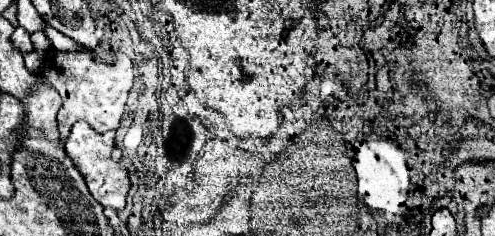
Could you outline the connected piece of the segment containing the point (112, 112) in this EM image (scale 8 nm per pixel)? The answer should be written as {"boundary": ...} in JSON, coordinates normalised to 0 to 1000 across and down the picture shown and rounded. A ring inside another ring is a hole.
{"boundary":[[[170,216],[145,225],[145,242],[137,250],[137,292],[133,284],[117,292],[109,267],[101,267],[93,343],[97,343],[97,360],[113,369],[113,386],[129,419],[129,445],[117,479],[117,547],[121,547],[121,572],[129,581],[129,597],[137,589],[141,538],[154,513],[178,513],[186,530],[186,547],[198,564],[238,547],[255,419],[259,419],[259,386],[267,369],[267,335],[271,335],[267,258],[251,225],[234,233],[230,275],[194,267],[194,258],[186,258],[186,233],[170,225]]]}

